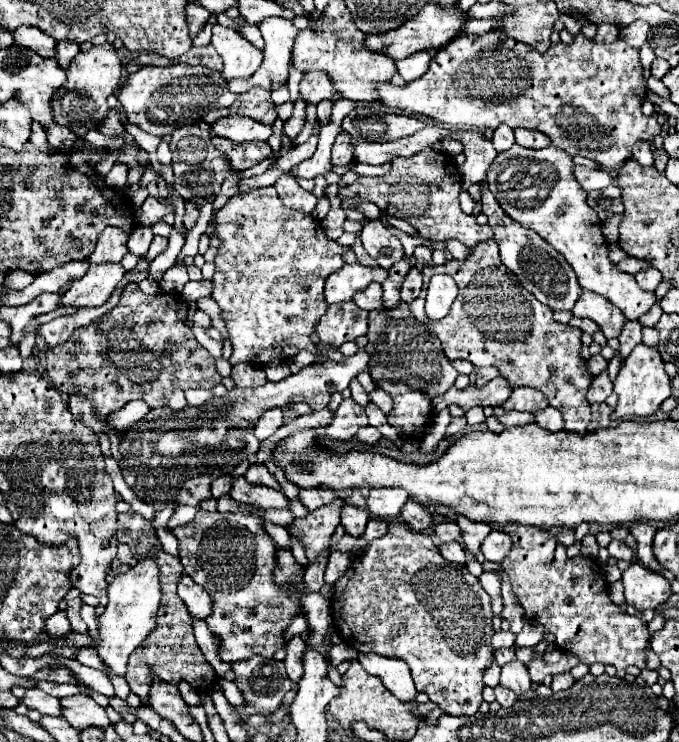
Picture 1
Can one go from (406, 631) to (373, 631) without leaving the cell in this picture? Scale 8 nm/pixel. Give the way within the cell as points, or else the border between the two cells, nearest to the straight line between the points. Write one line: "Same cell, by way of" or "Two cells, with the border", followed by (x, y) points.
Same cell, by way of (391, 620)

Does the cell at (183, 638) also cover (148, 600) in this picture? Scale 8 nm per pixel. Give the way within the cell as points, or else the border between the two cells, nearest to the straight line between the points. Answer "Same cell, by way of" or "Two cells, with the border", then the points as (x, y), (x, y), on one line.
Two cells, with the border (138, 648), (156, 627), (157, 611), (161, 602), (160, 567), (157, 567), (156, 562)

